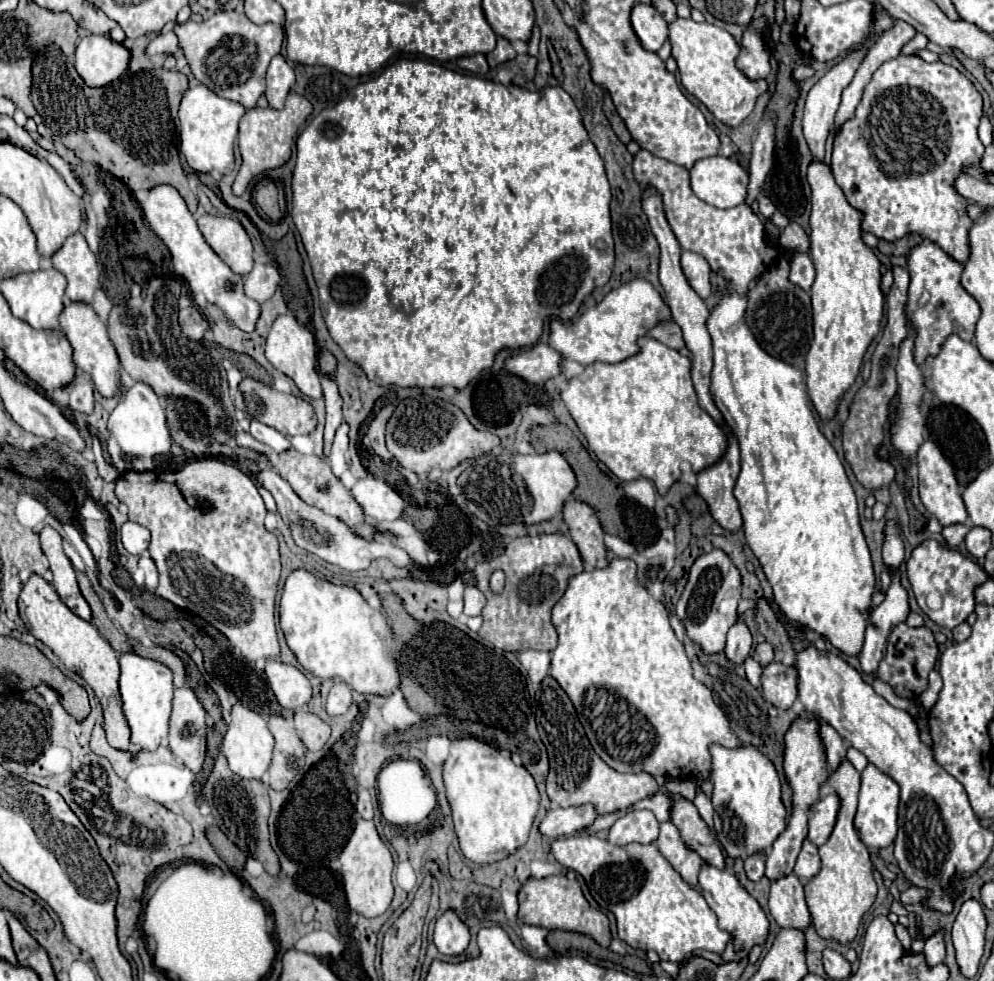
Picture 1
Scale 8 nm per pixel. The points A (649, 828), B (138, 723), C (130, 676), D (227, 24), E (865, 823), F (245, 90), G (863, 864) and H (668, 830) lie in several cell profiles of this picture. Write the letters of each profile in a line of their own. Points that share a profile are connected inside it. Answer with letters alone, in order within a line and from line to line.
A
B C
D F
E
G
H

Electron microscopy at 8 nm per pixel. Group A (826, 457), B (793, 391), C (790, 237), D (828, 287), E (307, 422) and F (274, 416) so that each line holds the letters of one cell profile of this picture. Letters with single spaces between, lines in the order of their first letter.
A B
C
D
E F

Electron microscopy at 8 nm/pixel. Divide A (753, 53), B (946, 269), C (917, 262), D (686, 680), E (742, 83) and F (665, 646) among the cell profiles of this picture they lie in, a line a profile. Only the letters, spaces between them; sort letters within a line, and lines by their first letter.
A
B C
D F
E

